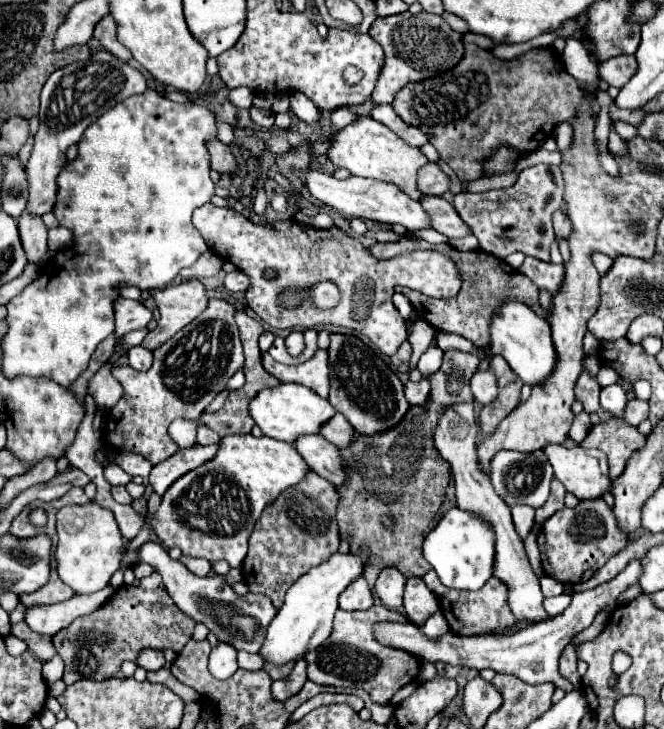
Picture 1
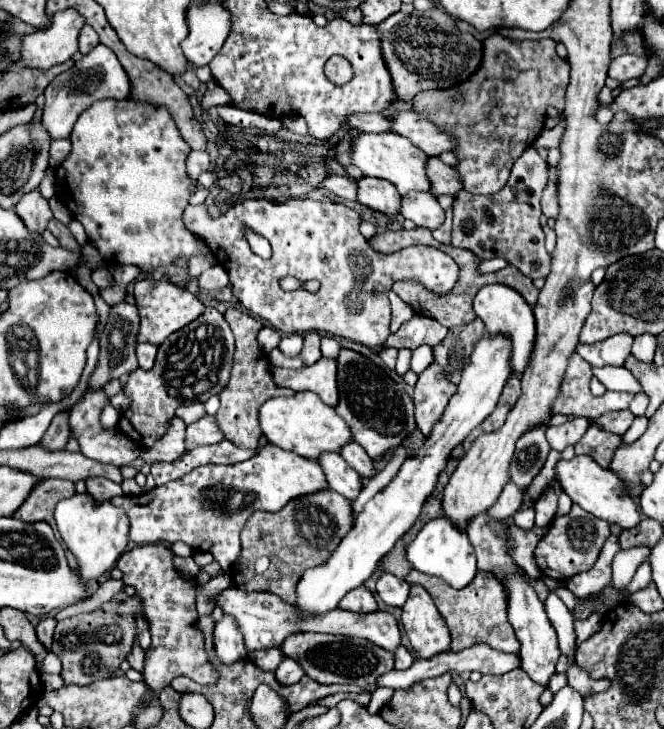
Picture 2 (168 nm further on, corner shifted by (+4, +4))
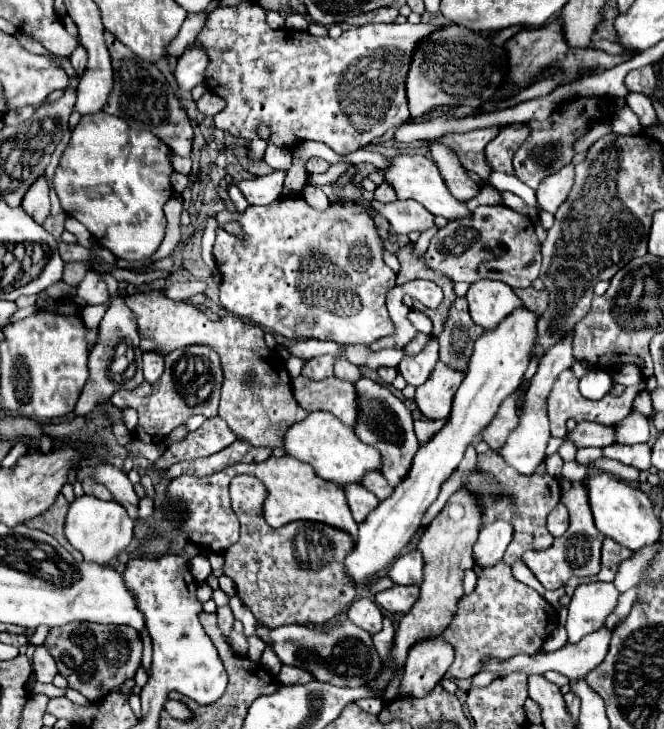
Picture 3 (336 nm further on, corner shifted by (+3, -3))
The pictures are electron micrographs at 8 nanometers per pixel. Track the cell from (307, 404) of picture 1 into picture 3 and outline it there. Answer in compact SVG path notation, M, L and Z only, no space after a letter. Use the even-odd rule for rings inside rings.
M322 410L310 412L304 420L288 426L288 430L284 432L284 438L282 438L282 448L292 458L310 464L320 478L336 482L336 484L360 482L362 474L366 470L380 468L378 450L374 446L360 442L350 426L338 422L338 418L334 418L334 414L322 412Z

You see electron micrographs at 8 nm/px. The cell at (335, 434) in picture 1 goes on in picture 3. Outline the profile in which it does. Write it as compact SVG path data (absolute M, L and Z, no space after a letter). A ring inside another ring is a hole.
M378 470L366 472L364 478L362 478L362 486L364 486L366 490L370 490L372 494L376 494L378 500L388 498L388 496L390 496L390 490L392 490L392 486L388 486L388 482L384 480L384 476L382 476Z

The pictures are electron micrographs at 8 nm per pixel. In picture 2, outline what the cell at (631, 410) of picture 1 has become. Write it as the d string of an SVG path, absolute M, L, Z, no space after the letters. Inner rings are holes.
M625 409L625 411L605 413L605 415L601 415L597 421L591 421L591 425L597 423L597 425L599 425L601 429L605 429L605 431L613 431L613 433L617 433L617 435L623 435L623 433L629 429L631 421L633 421L633 415Z

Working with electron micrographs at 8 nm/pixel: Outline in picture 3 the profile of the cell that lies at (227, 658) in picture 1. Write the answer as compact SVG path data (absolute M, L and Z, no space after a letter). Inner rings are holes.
M222 606L222 608L218 608L216 614L218 614L218 628L222 630L224 638L228 638L230 632L232 632L232 628L234 628L234 622L236 622L236 618L234 618L230 606Z

